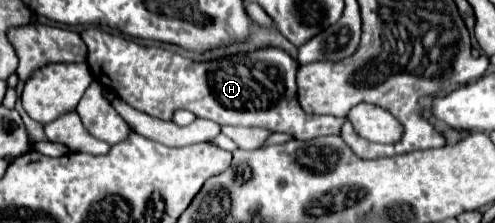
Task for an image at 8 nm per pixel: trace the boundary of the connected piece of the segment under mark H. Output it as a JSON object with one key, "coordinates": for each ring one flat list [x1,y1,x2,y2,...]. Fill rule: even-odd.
{"coordinates":[[84,28,90,70,104,88,112,90,132,108,160,120,172,120,176,110,190,110,220,126,260,126,286,132,296,140,340,134,342,118,306,114,296,100,296,72,300,64,282,48,264,46,248,54,234,54,210,62,194,62,156,46,140,46,98,28]]}

